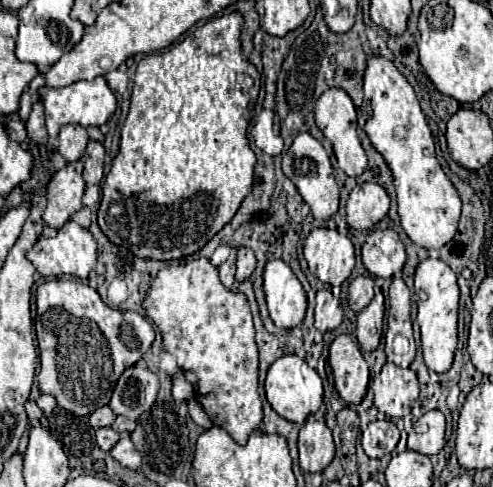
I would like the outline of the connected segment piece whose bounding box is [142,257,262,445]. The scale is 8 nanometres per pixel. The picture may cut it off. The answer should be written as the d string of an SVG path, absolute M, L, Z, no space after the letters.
M198 257L188 263L170 263L162 267L154 277L154 283L150 283L142 307L162 333L164 351L176 353L180 369L192 371L198 377L196 399L212 423L224 427L236 443L246 443L250 433L262 425L262 401L258 393L258 347L246 295L242 291L226 289L220 283L218 269L210 263L210 259Z

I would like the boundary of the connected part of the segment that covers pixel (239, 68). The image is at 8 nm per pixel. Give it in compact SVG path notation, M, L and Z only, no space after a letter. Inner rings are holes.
M224 13L222 17L214 17L206 21L202 27L196 27L188 37L184 37L180 43L172 45L168 51L160 51L154 55L146 55L136 69L134 77L134 87L132 87L132 99L130 99L130 113L122 125L122 139L120 139L120 151L112 163L112 169L104 181L102 187L102 201L98 209L98 225L100 229L114 241L116 245L122 245L130 249L138 257L152 257L152 259L182 259L194 255L198 249L202 249L238 211L240 203L244 197L252 191L252 175L254 175L254 165L256 165L256 155L250 149L248 143L248 127L252 123L255 113L254 107L261 89L261 74L249 61L244 61L242 49L240 49L240 31L242 31L244 19L240 13ZM241 77L247 77L253 80L253 85L246 86L249 91L243 91L238 86L238 80Z

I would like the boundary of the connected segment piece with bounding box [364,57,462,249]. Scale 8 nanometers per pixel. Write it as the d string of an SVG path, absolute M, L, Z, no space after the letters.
M370 57L364 72L364 101L370 109L364 131L392 171L402 229L416 245L440 249L458 231L462 203L436 161L432 133L412 85L388 59Z

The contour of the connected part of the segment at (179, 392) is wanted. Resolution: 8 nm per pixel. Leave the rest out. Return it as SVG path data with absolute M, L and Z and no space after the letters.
M178 371L174 383L172 383L172 397L176 403L188 401L194 397L194 387L184 379L184 371Z

